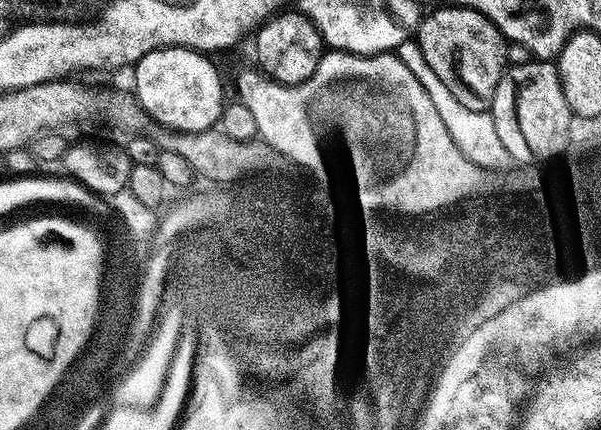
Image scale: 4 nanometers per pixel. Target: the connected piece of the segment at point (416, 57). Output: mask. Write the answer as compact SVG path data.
M407 38L395 50L395 54L411 69L411 73L419 79L419 84L423 85L423 89L431 97L431 101L435 103L436 109L439 111L443 124L447 127L447 132L455 141L455 145L463 153L463 157L467 157L476 166L486 169L494 169L493 167L501 167L504 163L510 162L507 149L503 149L503 141L499 141L499 132L495 129L495 121L489 111L476 111L475 109L467 109L461 104L451 93L451 89L447 89L447 85L443 85L442 79L435 74L435 69L431 69L431 65L427 65L427 57L423 57L423 49L419 49L419 45L412 38Z

